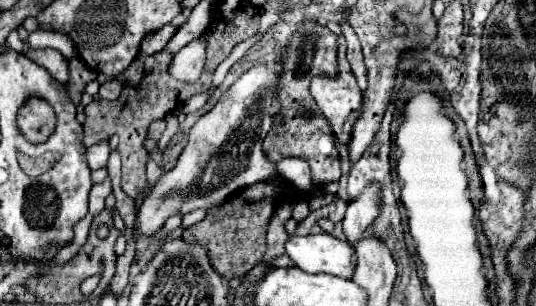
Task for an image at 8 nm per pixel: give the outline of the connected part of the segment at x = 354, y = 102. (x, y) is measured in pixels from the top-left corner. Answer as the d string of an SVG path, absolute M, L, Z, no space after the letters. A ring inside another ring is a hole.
M340 36L340 50L338 50L338 68L340 68L340 72L338 72L336 78L324 78L324 76L314 78L312 86L310 86L310 94L316 100L316 104L322 110L322 114L328 118L334 136L344 146L348 146L348 140L352 140L352 124L356 122L356 116L360 116L362 92L360 92L360 88L356 84L356 78L354 78L354 74L350 70L348 60L346 60L346 42L344 42L342 36Z

